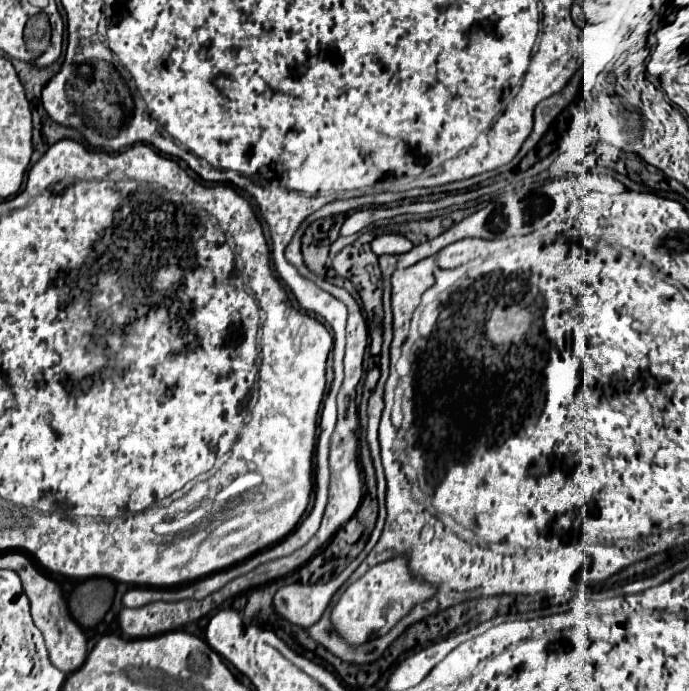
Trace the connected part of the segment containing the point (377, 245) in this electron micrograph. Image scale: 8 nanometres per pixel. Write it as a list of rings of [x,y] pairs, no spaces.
[[[381,234],[371,242],[371,248],[377,256],[381,254],[403,254],[413,248],[413,244],[399,234]]]

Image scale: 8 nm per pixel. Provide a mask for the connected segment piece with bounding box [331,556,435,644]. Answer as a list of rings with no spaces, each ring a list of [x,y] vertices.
[[[397,556],[389,562],[373,566],[365,576],[353,582],[333,608],[331,622],[339,634],[345,634],[347,642],[363,644],[371,636],[387,634],[411,610],[411,606],[429,600],[433,592],[435,592],[433,586],[413,580],[407,570],[405,558]]]

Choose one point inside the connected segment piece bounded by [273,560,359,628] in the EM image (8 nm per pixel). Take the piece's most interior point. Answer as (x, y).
(304, 605)

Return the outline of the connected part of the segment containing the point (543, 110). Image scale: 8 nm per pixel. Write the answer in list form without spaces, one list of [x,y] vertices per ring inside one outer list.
[[[577,72],[571,78],[571,82],[559,94],[555,94],[555,96],[545,98],[543,102],[539,102],[539,106],[535,108],[535,126],[533,126],[533,132],[529,134],[529,138],[525,140],[525,144],[522,145],[520,151],[515,156],[514,168],[518,166],[529,151],[537,147],[541,136],[549,128],[549,124],[555,120],[555,116],[575,98],[575,94],[579,92],[579,86],[581,86],[581,74]]]

